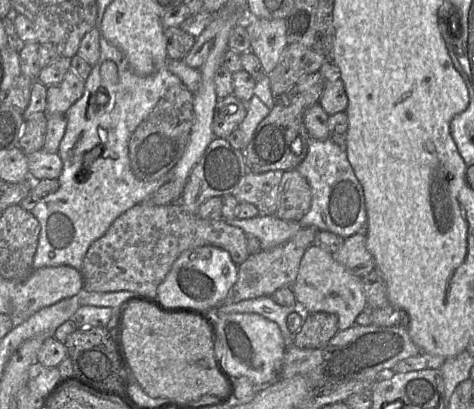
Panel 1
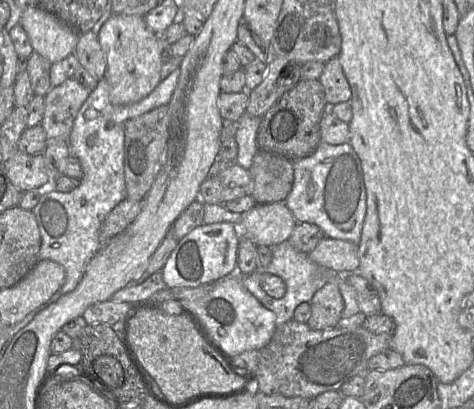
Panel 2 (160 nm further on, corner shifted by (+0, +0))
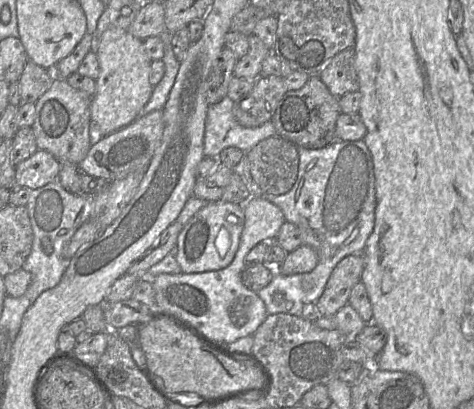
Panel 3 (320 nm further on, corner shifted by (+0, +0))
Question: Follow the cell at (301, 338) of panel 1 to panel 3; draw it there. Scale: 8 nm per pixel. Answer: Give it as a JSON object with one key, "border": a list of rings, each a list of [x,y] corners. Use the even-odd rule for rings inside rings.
{"border":[[[349,255],[336,265],[323,294],[315,303],[322,317],[335,316],[348,304],[353,287],[361,281],[364,267],[364,255]]]}

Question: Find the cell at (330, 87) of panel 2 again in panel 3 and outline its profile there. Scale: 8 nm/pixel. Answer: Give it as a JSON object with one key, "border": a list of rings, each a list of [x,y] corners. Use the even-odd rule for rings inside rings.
{"border":[[[349,47],[335,55],[320,72],[319,78],[336,97],[359,90],[355,69],[355,49]]]}

